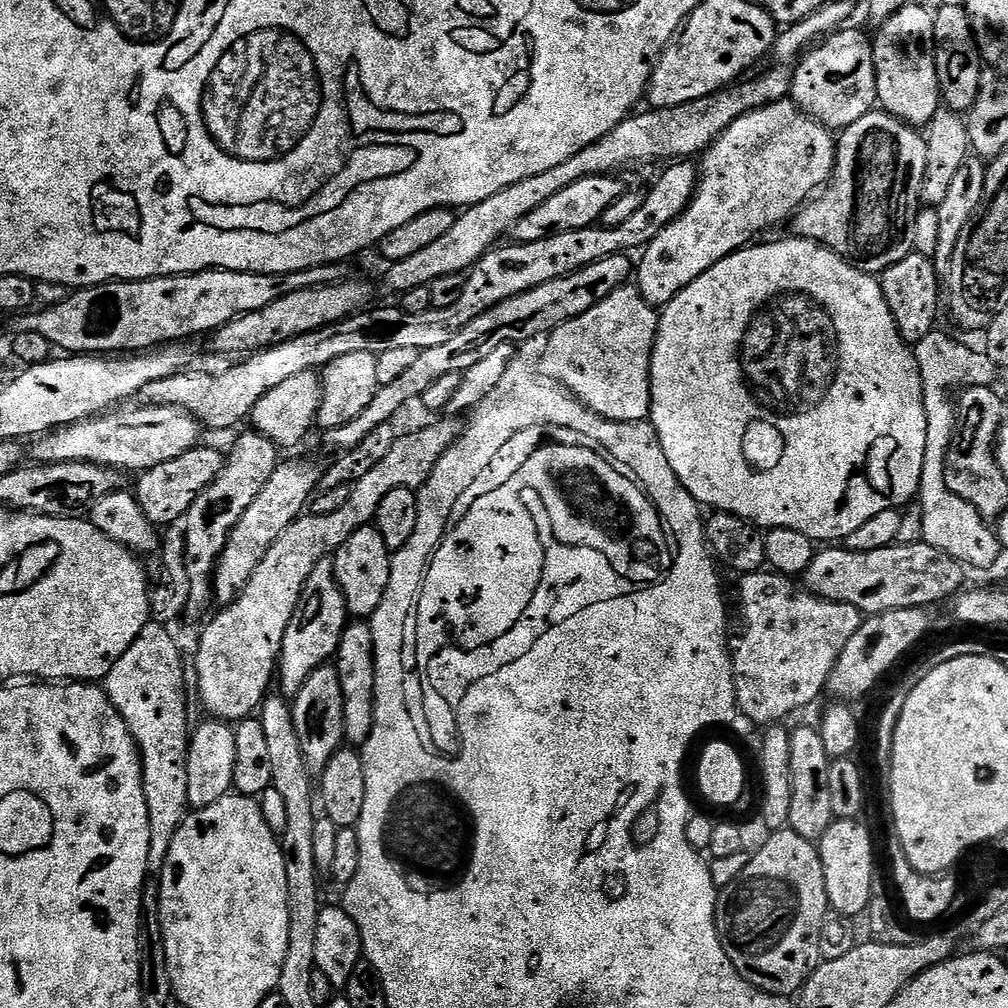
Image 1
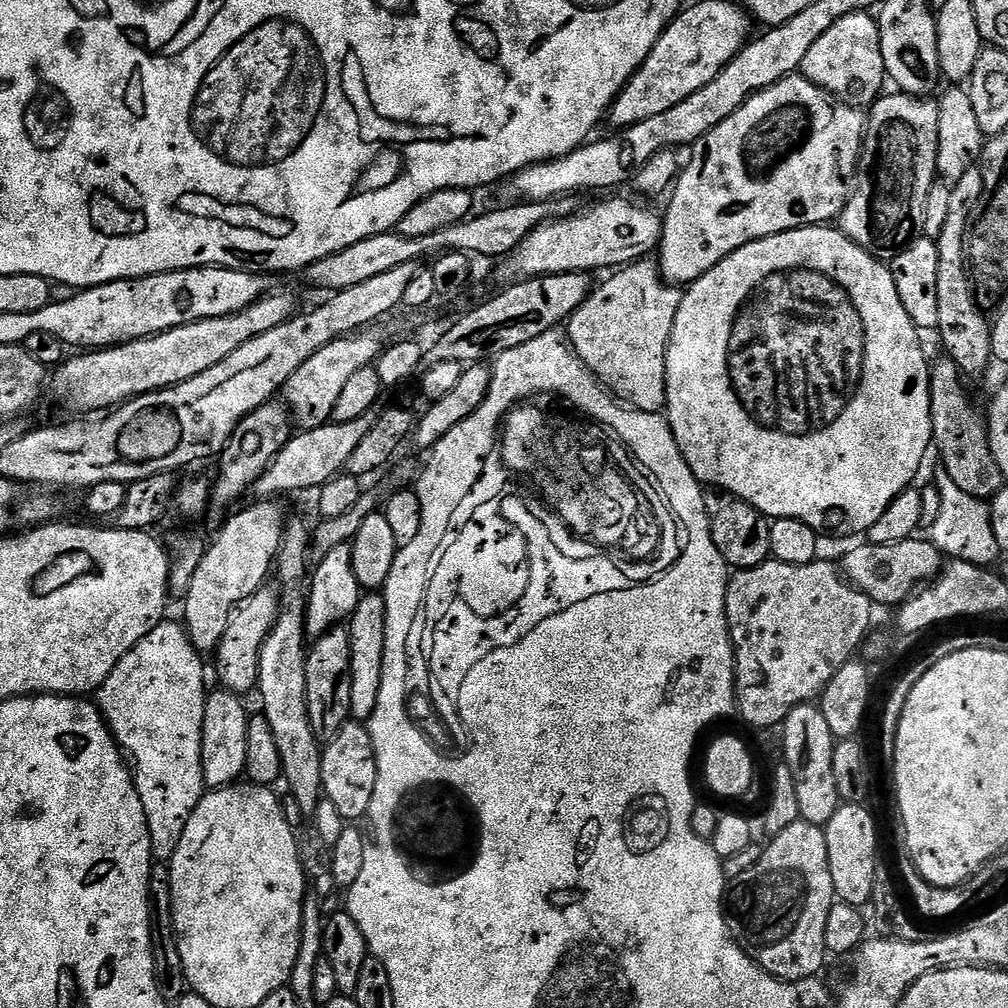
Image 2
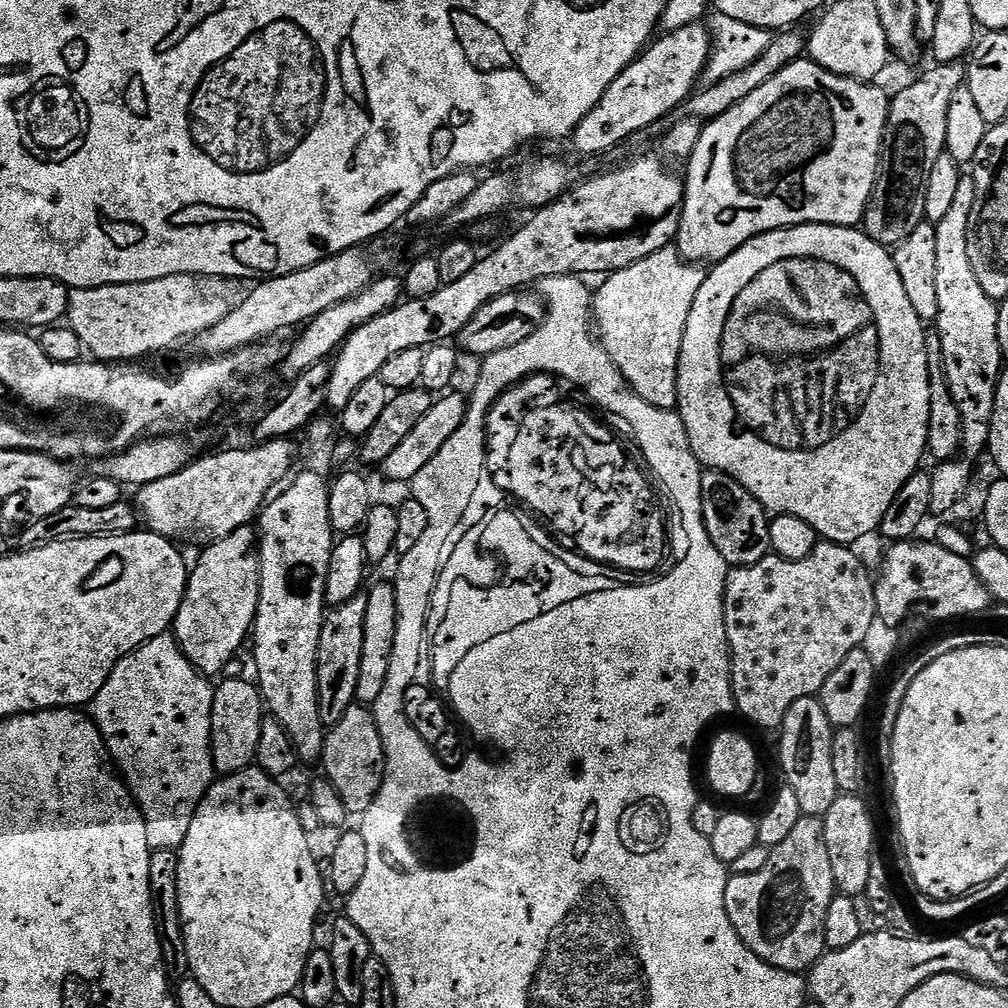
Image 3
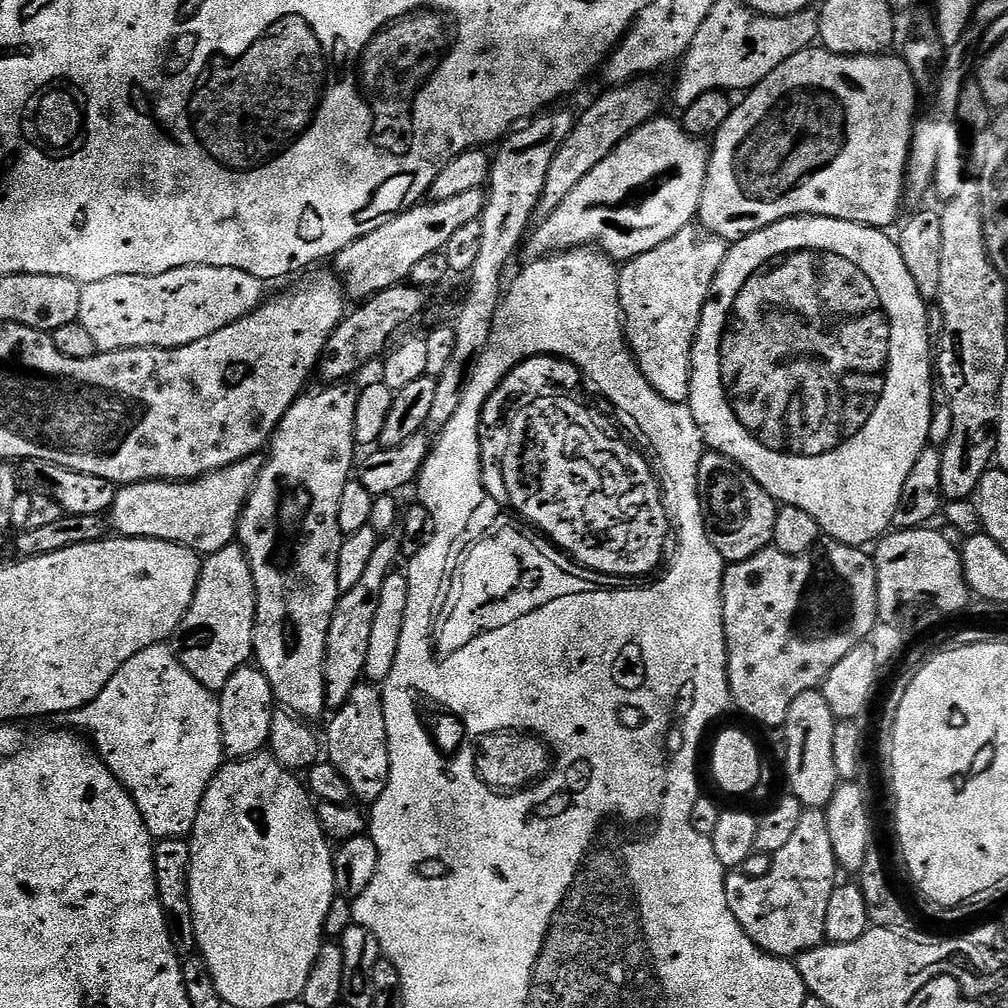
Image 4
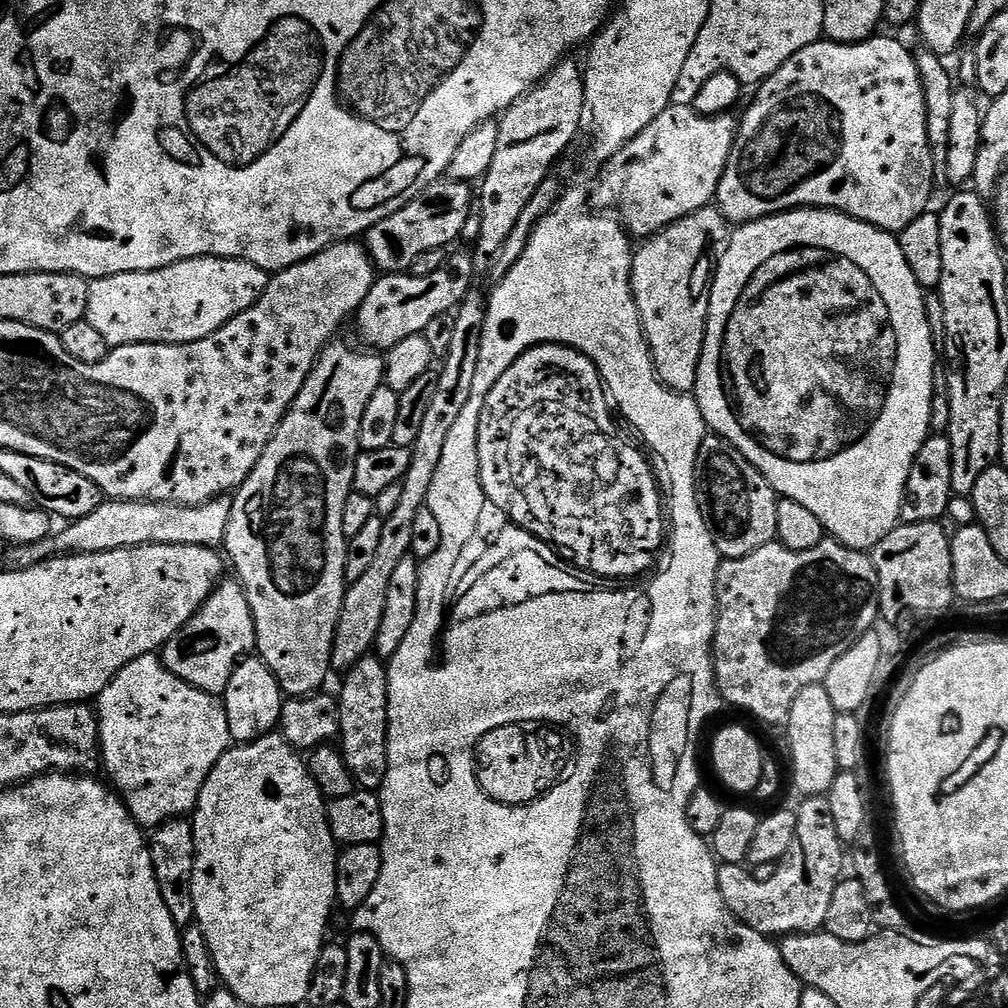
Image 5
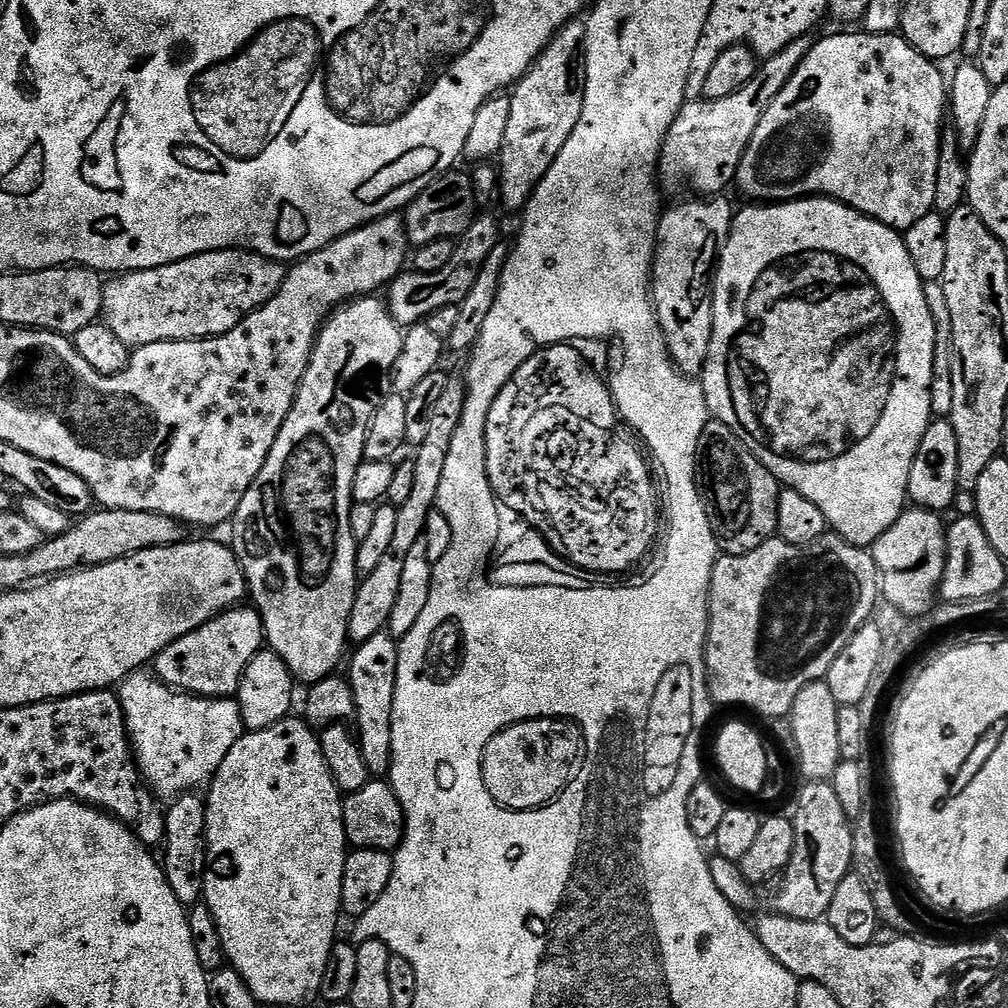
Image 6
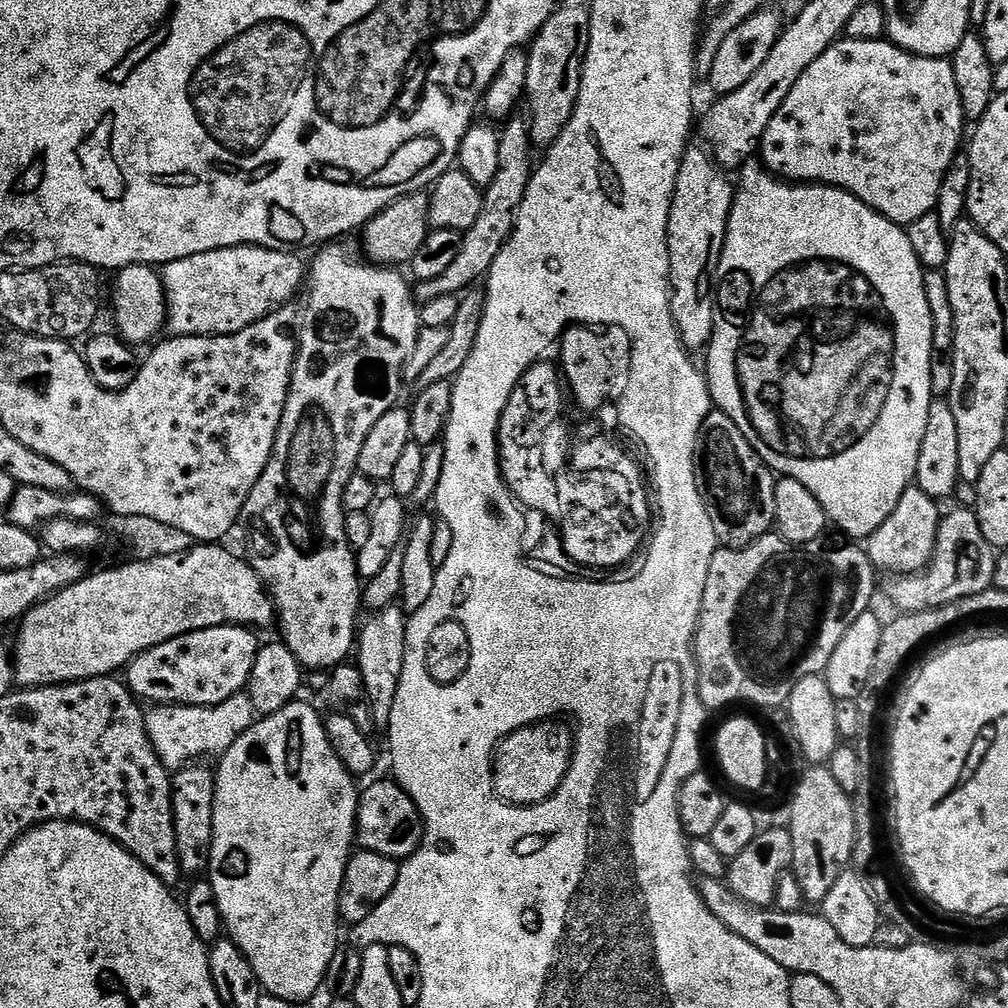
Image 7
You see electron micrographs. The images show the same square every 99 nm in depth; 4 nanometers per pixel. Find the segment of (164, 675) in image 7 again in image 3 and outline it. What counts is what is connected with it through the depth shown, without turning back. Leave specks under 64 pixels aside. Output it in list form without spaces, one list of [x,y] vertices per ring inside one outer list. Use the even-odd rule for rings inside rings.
[[[239,528],[234,534],[207,545],[196,564],[194,560],[191,565],[174,635],[182,654],[186,654],[196,671],[209,678],[219,677],[219,672],[239,654],[256,623],[260,601],[260,557],[254,554],[257,548],[257,529]]]

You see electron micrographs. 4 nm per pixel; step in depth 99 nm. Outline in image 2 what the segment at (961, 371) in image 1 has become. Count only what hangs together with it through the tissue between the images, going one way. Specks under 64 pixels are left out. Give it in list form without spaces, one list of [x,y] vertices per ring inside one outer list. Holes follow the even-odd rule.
[[[943,470],[937,471],[934,487],[940,495],[938,518],[934,518],[934,526],[930,529],[932,544],[949,561],[961,560],[979,568],[988,568],[1002,556],[998,542],[994,538],[991,511],[985,501],[966,494],[966,490],[958,490],[954,482]]]

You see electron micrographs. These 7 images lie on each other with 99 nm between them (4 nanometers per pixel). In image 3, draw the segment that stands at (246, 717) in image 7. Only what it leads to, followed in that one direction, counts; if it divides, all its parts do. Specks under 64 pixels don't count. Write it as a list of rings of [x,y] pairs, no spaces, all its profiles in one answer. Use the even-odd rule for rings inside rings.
[[[165,634],[163,636],[159,636],[158,638],[154,638],[150,642],[146,642],[142,647],[134,649],[130,655],[126,658],[122,658],[119,662],[114,666],[114,670],[110,674],[110,678],[106,678],[106,686],[102,686],[102,690],[98,690],[98,694],[95,698],[92,699],[92,703],[90,705],[90,715],[92,717],[92,721],[96,723],[98,726],[98,730],[102,734],[102,738],[104,739],[104,747],[108,750],[108,755],[114,761],[115,767],[118,769],[119,775],[122,777],[125,784],[128,785],[128,791],[132,794],[132,799],[135,800],[137,806],[140,807],[140,813],[144,816],[144,821],[146,822],[146,842],[151,846],[153,852],[157,852],[158,850],[179,850],[182,846],[182,842],[186,842],[186,834],[190,834],[190,822],[194,822],[194,814],[198,810],[198,806],[202,802],[202,798],[208,793],[210,790],[210,786],[217,779],[218,773],[216,767],[214,766],[214,762],[212,761],[212,703],[214,702],[214,688],[210,683],[209,677],[205,676],[204,673],[196,671],[195,666],[192,665],[190,661],[186,658],[186,654],[182,654],[182,650],[178,646],[178,642],[176,641],[175,635]]]

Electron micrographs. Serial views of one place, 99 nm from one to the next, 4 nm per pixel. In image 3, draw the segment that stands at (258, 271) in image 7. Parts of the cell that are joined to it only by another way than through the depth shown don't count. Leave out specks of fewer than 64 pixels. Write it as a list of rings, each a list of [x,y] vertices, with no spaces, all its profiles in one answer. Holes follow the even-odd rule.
[[[182,275],[137,284],[73,288],[68,293],[66,324],[78,334],[93,361],[138,362],[142,356],[164,352],[179,340],[193,339],[217,325],[245,300],[247,291],[241,284],[231,277]]]

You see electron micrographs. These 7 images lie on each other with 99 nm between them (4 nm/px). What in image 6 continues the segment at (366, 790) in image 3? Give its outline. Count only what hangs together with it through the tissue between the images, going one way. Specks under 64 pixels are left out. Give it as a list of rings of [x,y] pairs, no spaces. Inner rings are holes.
[[[388,631],[374,634],[355,649],[346,679],[354,694],[354,735],[362,750],[369,777],[384,778],[392,770],[392,715],[394,714],[394,686],[398,670],[398,640]]]

